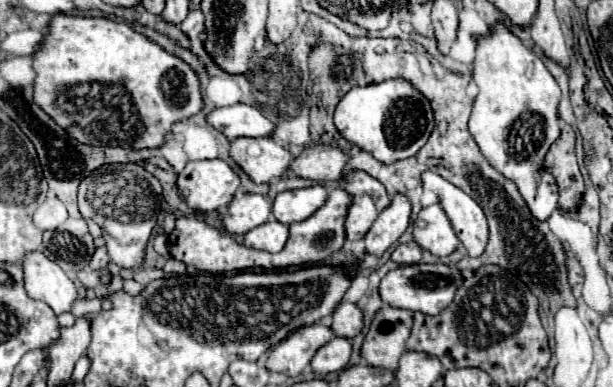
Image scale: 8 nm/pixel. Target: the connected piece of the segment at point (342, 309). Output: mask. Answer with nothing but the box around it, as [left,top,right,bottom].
[330,302,364,338]

